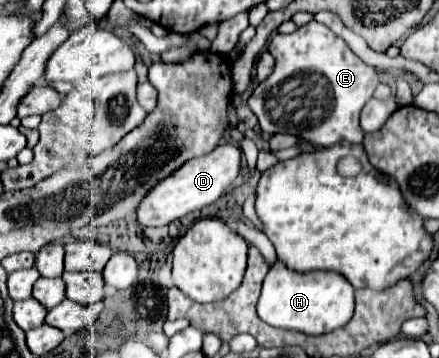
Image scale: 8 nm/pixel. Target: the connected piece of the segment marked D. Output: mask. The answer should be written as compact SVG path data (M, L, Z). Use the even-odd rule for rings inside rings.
M230 143L218 145L214 151L186 161L182 167L178 167L178 171L174 171L174 175L162 179L162 183L156 183L146 193L146 199L142 199L142 203L138 205L136 221L142 227L164 227L174 219L180 219L192 211L200 211L202 207L214 203L232 185L238 173L240 173L240 149Z

